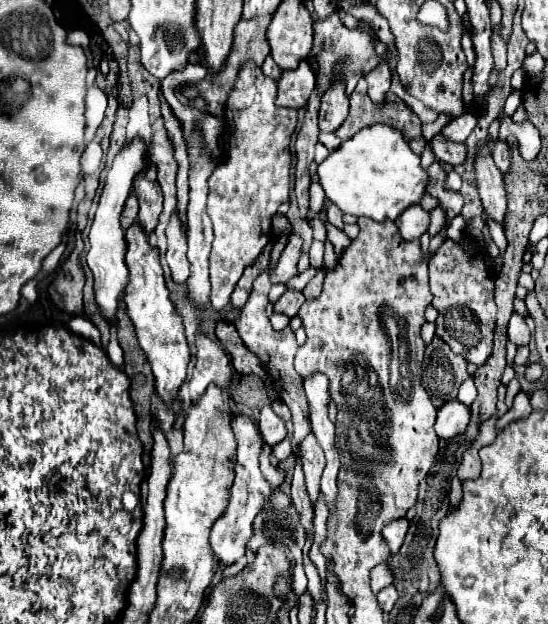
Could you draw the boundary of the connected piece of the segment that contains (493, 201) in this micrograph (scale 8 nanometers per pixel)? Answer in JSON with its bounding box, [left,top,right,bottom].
[474,142,506,222]

